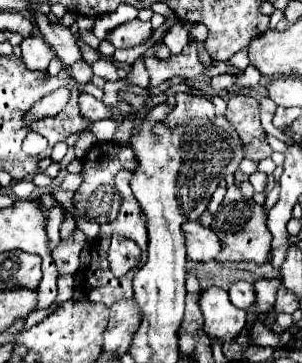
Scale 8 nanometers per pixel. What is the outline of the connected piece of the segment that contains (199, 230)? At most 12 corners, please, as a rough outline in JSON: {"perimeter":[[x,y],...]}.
{"perimeter":[[199,221],[183,223],[187,257],[215,259],[219,237]]}

